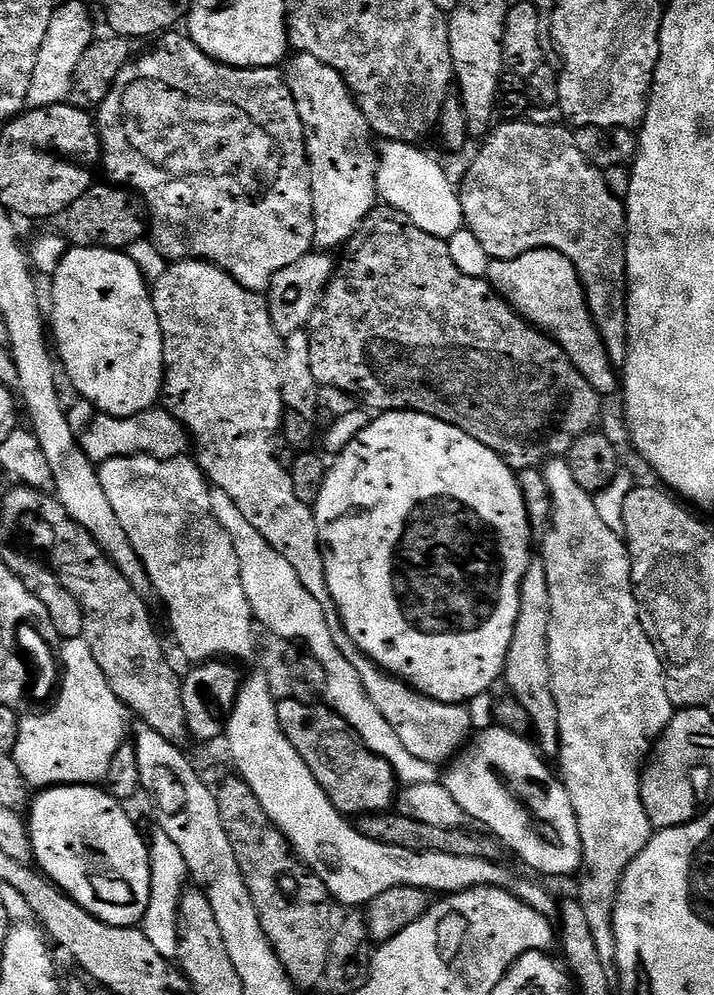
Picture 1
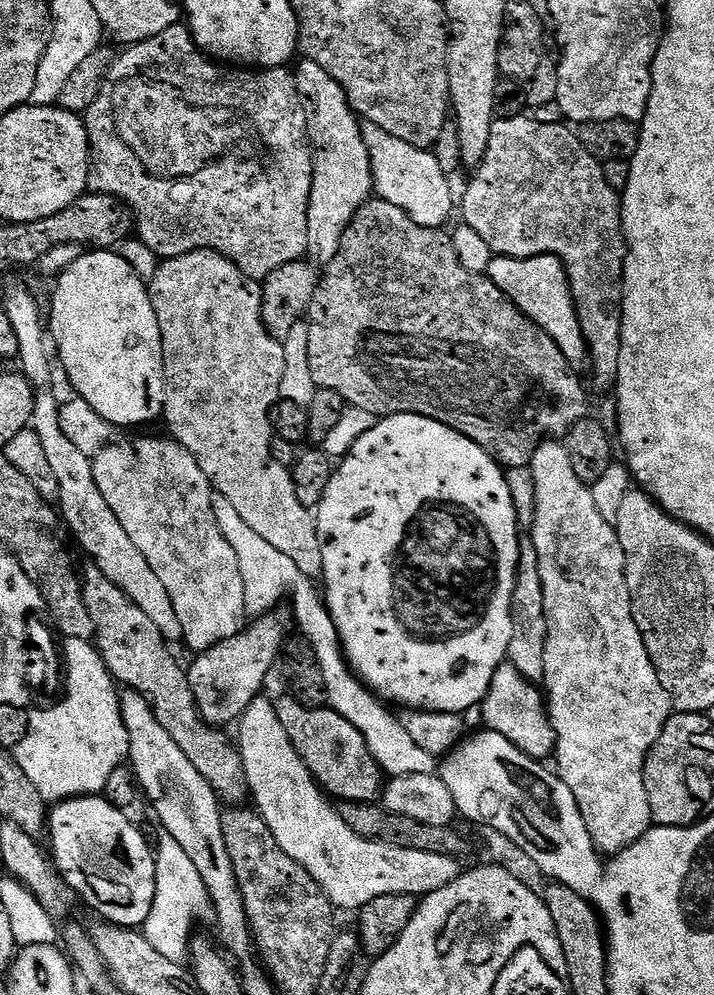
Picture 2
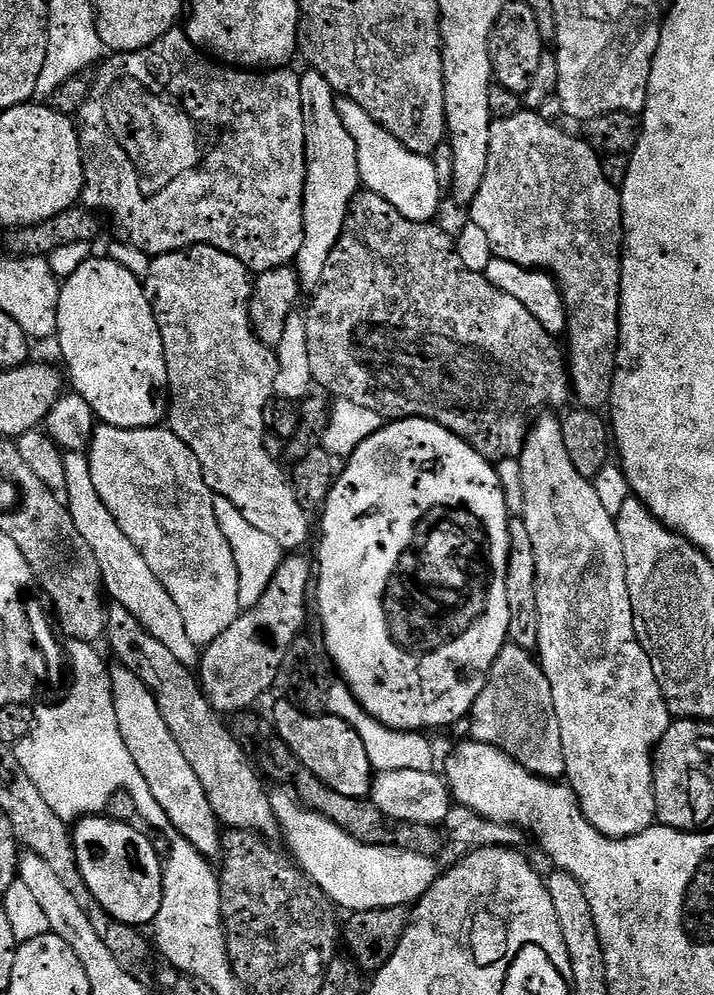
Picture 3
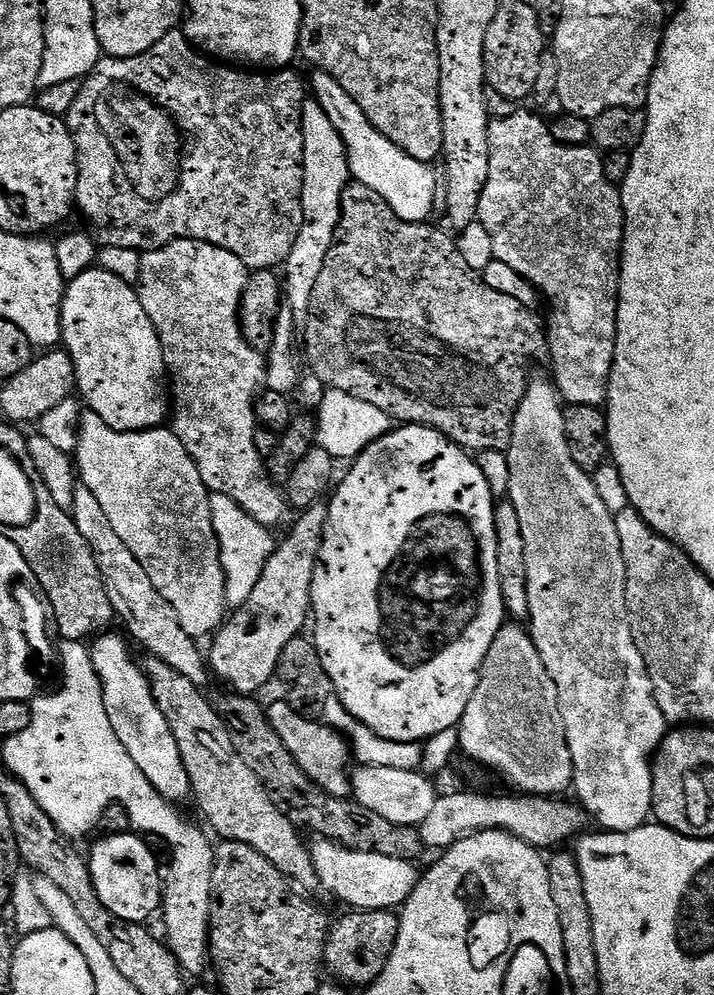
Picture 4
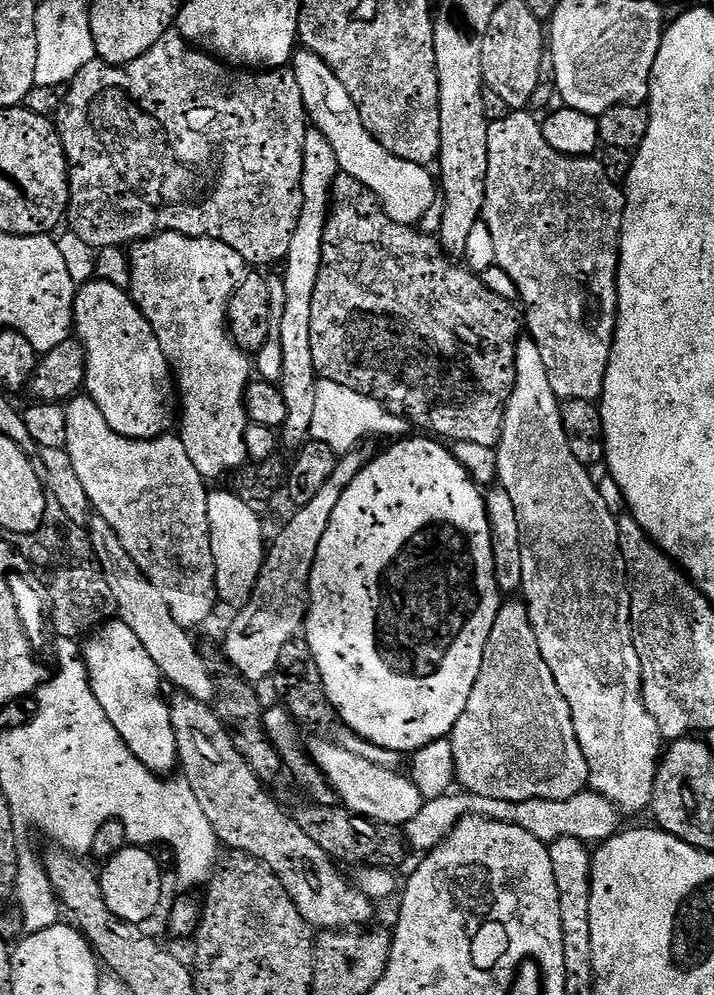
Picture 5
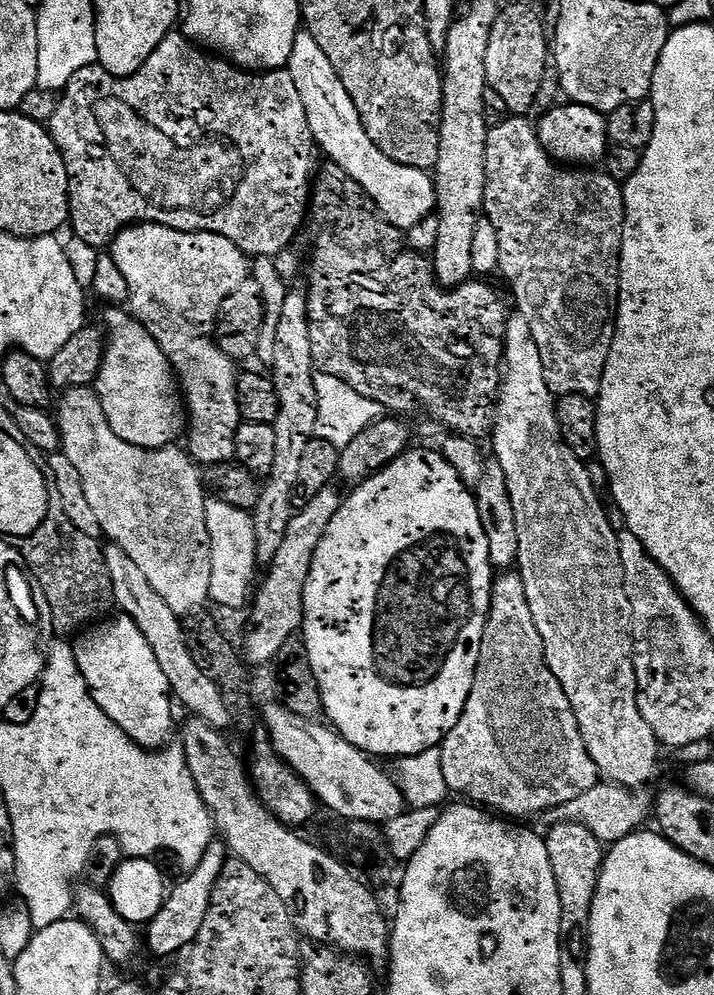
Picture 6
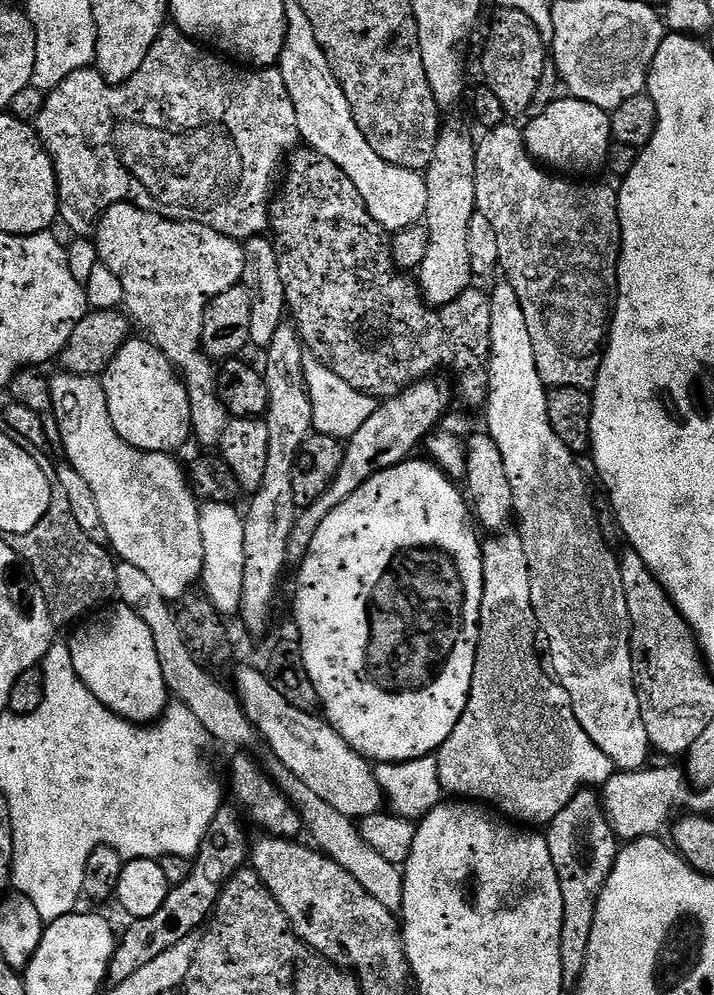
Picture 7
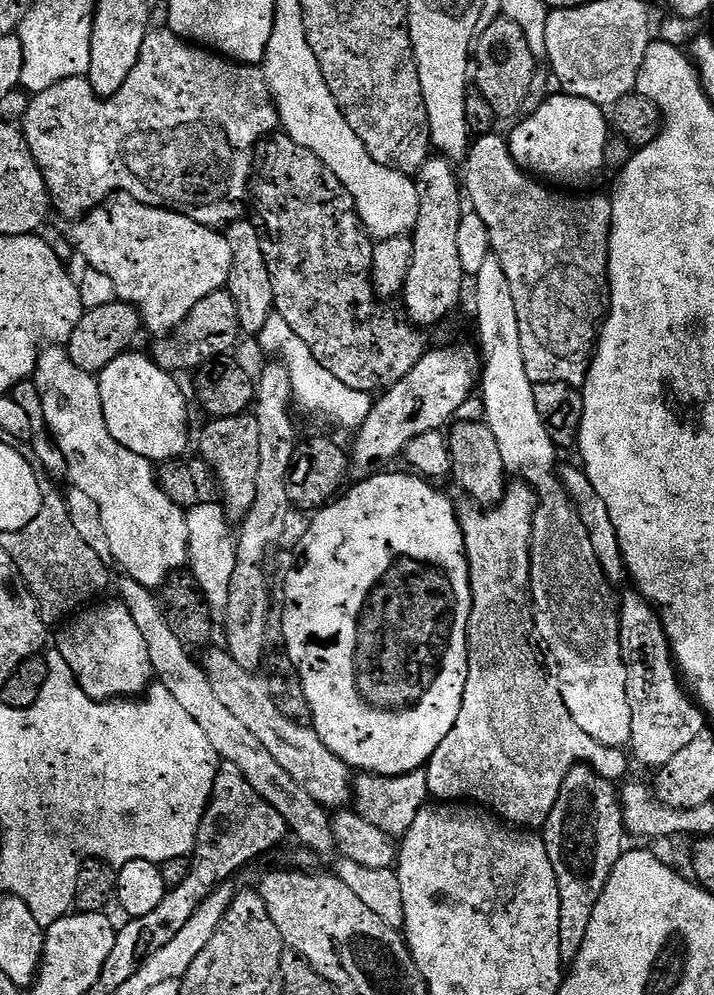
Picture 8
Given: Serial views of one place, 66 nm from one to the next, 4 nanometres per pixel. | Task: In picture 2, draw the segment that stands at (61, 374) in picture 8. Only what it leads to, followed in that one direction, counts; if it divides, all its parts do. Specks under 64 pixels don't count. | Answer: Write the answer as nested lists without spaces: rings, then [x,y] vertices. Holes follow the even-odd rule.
[[[140,436],[137,440],[119,440],[107,444],[101,452],[92,457],[94,482],[98,484],[98,490],[102,494],[102,498],[106,498],[110,510],[114,510],[114,518],[118,518],[118,522],[122,522],[122,530],[126,530],[126,534],[130,534],[130,542],[134,542],[134,546],[138,546],[138,550],[142,550],[142,558],[146,558],[146,562],[150,562],[150,570],[154,570],[154,574],[158,574],[162,586],[166,586],[166,594],[170,594],[170,602],[174,602],[174,614],[178,614],[178,622],[182,622],[183,643],[188,643],[193,648],[193,653],[199,654],[218,642],[234,638],[246,624],[242,574],[238,570],[238,554],[234,554],[234,546],[230,546],[230,542],[226,542],[226,538],[218,526],[218,518],[214,518],[212,484],[206,478],[206,474],[202,474],[202,466],[198,466],[198,462],[194,462],[194,454],[187,452],[181,444],[177,444],[171,438],[158,440],[154,436]]]

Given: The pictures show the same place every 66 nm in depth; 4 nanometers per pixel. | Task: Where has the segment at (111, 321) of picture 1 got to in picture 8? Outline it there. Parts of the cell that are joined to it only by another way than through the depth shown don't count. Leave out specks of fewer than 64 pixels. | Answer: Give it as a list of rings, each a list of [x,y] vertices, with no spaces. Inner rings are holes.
[[[136,351],[123,352],[98,374],[106,426],[114,442],[142,458],[153,462],[181,459],[188,448],[188,400],[173,373],[159,368],[151,355]]]

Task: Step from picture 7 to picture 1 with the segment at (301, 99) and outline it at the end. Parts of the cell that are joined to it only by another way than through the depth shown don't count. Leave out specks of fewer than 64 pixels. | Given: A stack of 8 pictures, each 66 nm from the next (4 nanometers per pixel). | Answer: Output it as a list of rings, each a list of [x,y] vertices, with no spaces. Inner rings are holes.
[[[385,140],[379,145],[378,159],[376,162],[376,191],[379,199],[389,208],[396,208],[418,230],[426,230],[426,234],[434,234],[439,240],[449,240],[465,227],[464,211],[457,185],[452,185],[450,177],[444,173],[444,168],[432,156],[423,152],[423,147],[414,144],[403,144],[397,140]]]

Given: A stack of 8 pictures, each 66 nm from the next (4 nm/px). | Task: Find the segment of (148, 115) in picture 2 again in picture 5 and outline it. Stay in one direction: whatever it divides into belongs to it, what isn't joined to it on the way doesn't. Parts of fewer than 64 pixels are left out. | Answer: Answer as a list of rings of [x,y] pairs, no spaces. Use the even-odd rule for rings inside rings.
[[[176,30],[165,32],[163,40],[158,41],[142,58],[129,64],[88,64],[67,85],[64,102],[58,113],[60,140],[64,143],[64,153],[68,156],[70,167],[70,199],[66,213],[70,231],[97,250],[131,246],[138,240],[156,235],[157,232],[207,236],[210,240],[220,240],[230,246],[244,259],[245,265],[279,265],[288,255],[290,238],[294,238],[294,230],[298,226],[302,210],[302,162],[309,127],[302,90],[298,86],[298,78],[291,70],[237,70],[189,44]]]

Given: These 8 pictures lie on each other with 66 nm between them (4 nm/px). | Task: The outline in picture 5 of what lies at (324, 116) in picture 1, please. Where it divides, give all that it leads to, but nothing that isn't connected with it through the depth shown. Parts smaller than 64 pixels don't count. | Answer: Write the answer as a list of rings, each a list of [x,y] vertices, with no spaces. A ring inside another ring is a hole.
[[[314,126],[309,127],[304,143],[302,162],[302,210],[294,238],[290,238],[290,250],[283,261],[284,313],[278,316],[278,344],[310,344],[310,310],[314,306],[314,290],[324,266],[324,228],[328,225],[332,186],[340,172],[340,163],[334,154],[334,146]]]

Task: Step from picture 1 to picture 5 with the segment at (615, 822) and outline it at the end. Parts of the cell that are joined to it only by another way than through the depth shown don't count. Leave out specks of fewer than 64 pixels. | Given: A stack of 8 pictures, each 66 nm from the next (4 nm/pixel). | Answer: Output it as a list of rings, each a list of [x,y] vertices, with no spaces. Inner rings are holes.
[[[524,334],[516,341],[516,381],[504,411],[504,429],[500,435],[500,443],[494,449],[496,455],[496,472],[500,475],[499,487],[507,494],[512,503],[512,511],[520,531],[519,549],[522,562],[522,600],[528,606],[528,617],[534,626],[534,634],[538,638],[538,650],[542,650],[542,658],[546,666],[550,666],[550,674],[554,674],[554,682],[558,682],[558,690],[566,702],[570,702],[570,714],[574,718],[574,734],[578,734],[578,742],[582,746],[582,754],[588,767],[588,783],[591,791],[605,796],[615,804],[621,813],[640,812],[652,802],[652,791],[656,781],[656,766],[662,755],[662,737],[658,730],[658,722],[654,722],[654,714],[646,710],[646,702],[642,694],[642,666],[638,662],[638,650],[632,637],[632,593],[628,586],[628,568],[618,546],[618,516],[613,509],[602,502],[602,494],[596,488],[593,473],[585,465],[574,458],[570,450],[570,442],[566,442],[566,430],[562,426],[560,413],[561,401],[550,386],[550,378],[546,375],[546,365],[542,362],[542,353],[532,340]]]

